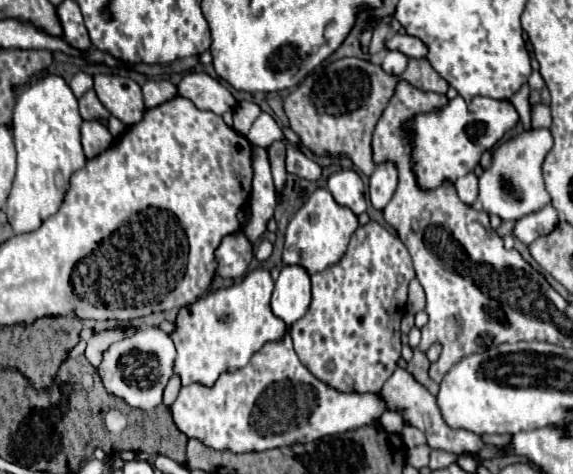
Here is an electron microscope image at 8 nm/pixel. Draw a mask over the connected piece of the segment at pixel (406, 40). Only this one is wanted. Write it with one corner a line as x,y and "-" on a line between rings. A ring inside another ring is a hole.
393,35
391,39
385,41
385,49
391,49
391,51
401,51
403,55
407,57
425,57
427,55
427,47
417,39
417,37
411,37
411,35

